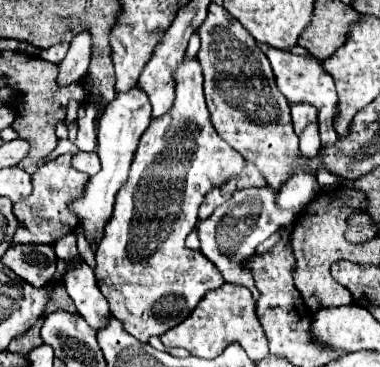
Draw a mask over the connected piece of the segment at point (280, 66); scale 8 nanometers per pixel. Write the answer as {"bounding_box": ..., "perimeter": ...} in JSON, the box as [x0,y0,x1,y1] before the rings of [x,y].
{"bounding_box":[259,44,339,142],"perimeter":[[[259,44],[261,52],[269,58],[271,66],[273,66],[273,72],[275,72],[275,78],[277,78],[277,86],[279,90],[285,94],[285,98],[293,104],[297,102],[307,102],[307,104],[313,104],[315,108],[319,108],[319,135],[321,142],[335,142],[339,138],[339,134],[335,132],[335,118],[337,118],[337,112],[339,112],[339,98],[337,98],[337,92],[335,92],[335,84],[333,84],[333,78],[327,74],[327,70],[323,68],[323,64],[317,60],[317,58],[307,58],[307,56],[297,56],[289,50],[279,50],[279,48],[273,48],[268,44]]]}

